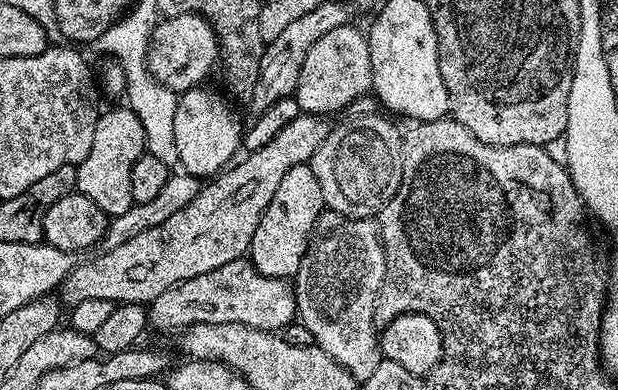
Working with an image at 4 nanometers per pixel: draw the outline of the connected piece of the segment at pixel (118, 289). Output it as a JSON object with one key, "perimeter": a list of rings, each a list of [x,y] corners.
{"perimeter":[[[297,115],[295,121],[283,125],[267,145],[250,150],[242,163],[234,162],[228,169],[212,176],[195,201],[183,205],[183,209],[163,221],[163,225],[155,225],[155,229],[131,237],[131,241],[119,245],[119,249],[111,249],[111,253],[100,253],[97,259],[89,259],[86,263],[85,260],[78,262],[59,288],[60,302],[72,305],[102,299],[114,305],[148,305],[163,293],[163,289],[171,289],[171,285],[179,285],[191,277],[200,277],[203,273],[211,273],[211,269],[246,258],[251,237],[255,237],[255,229],[259,229],[259,217],[263,209],[267,209],[271,197],[275,197],[279,181],[283,181],[287,169],[313,158],[315,149],[327,141],[330,126],[326,116]]]}

